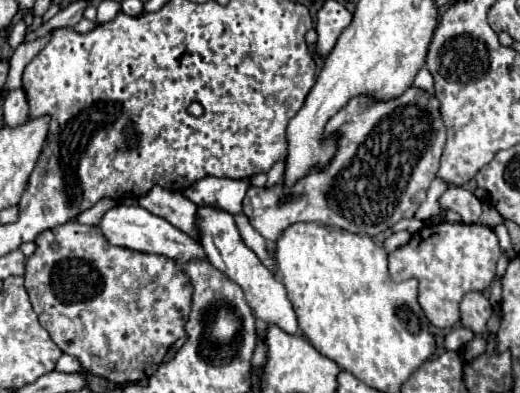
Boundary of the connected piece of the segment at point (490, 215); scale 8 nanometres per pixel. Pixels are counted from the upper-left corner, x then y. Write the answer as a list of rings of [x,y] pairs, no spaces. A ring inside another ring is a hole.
[[[485,206],[485,208],[483,208],[483,214],[481,214],[481,218],[479,218],[479,222],[481,222],[481,224],[485,224],[485,226],[495,228],[495,226],[497,226],[499,222],[503,222],[503,220],[501,220],[501,216],[499,216],[493,208]]]

